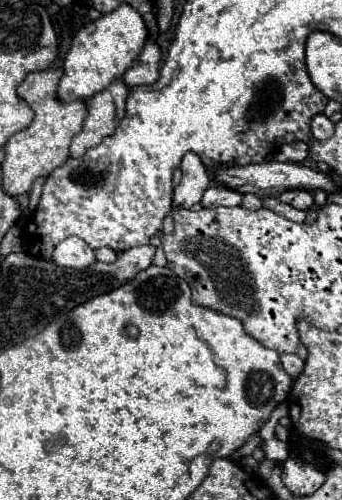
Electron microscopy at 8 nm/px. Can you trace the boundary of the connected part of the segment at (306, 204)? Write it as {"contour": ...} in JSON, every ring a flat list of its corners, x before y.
{"contour":[[285,190,279,194,281,202,287,202,299,210,307,210,313,206,313,194,307,190]]}

